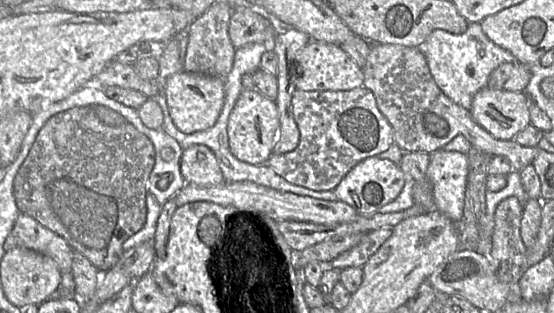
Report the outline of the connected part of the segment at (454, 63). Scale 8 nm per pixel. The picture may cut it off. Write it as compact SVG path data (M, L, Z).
M480 22L469 23L462 34L436 29L421 47L437 86L454 103L469 111L474 95L487 86L490 74L503 63L518 62L511 52L485 35Z

